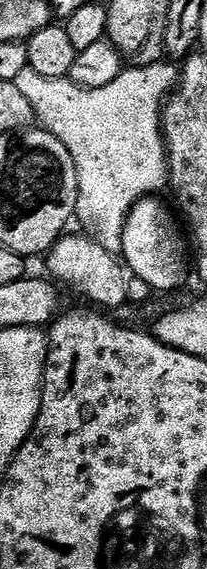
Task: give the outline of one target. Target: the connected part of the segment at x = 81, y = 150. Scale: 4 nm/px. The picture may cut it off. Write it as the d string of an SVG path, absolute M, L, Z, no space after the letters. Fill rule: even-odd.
M163 60L153 62L151 66L130 66L123 69L112 84L104 84L104 88L84 88L70 78L49 78L40 76L40 72L27 68L20 72L17 83L20 92L32 104L35 119L40 123L41 129L47 130L60 144L68 148L72 160L76 164L78 177L78 209L77 221L91 226L93 237L108 252L116 255L122 253L122 237L126 227L126 217L130 214L136 202L147 196L157 195L158 189L164 186L164 171L166 165L166 143L162 132L162 108L164 93L162 85L166 78L177 79L180 74L179 67Z

